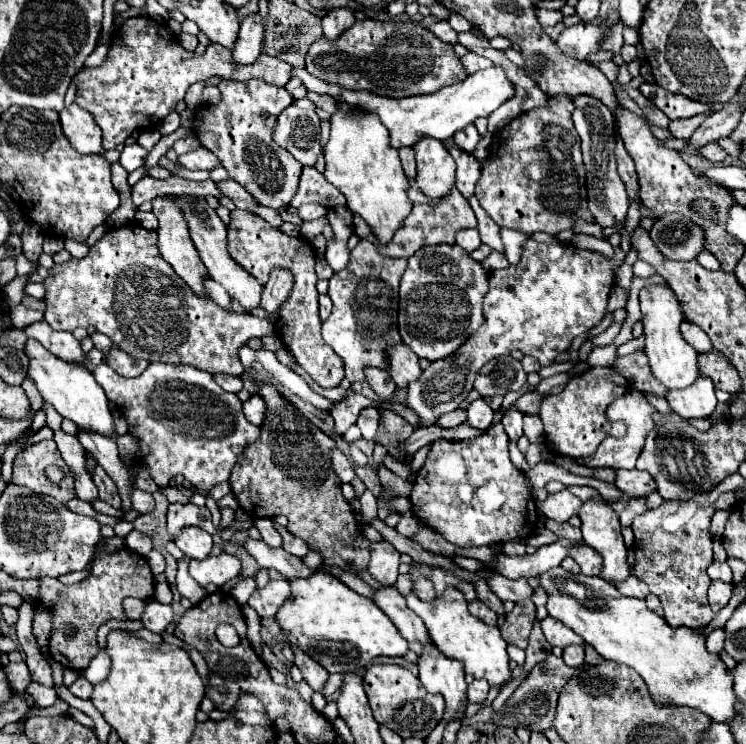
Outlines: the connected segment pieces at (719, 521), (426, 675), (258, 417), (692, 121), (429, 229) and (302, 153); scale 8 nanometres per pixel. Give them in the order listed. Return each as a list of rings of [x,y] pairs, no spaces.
[[[718,510],[714,513],[710,526],[710,534],[713,538],[722,537],[729,515],[729,511],[723,510]]]
[[[436,646],[418,656],[418,678],[426,690],[438,690],[446,700],[446,720],[454,720],[458,706],[466,700],[464,670],[458,660],[444,656]]]
[[[252,394],[252,396],[244,402],[244,416],[246,416],[246,420],[248,420],[250,424],[260,426],[262,420],[264,420],[264,412],[266,412],[266,408],[264,408],[264,400],[262,400],[260,396]]]
[[[700,114],[700,116],[694,116],[694,118],[688,118],[688,120],[672,120],[670,126],[668,126],[668,132],[674,136],[674,138],[680,138],[680,140],[688,140],[692,136],[692,132],[704,122],[708,114]]]
[[[410,186],[408,196],[412,200],[412,212],[404,220],[404,226],[394,234],[394,238],[386,246],[378,246],[378,252],[388,258],[410,258],[422,246],[436,246],[436,244],[454,244],[454,236],[458,230],[476,228],[476,216],[468,204],[468,200],[454,188],[446,198],[430,200],[426,198],[416,186]]]
[[[292,104],[278,116],[274,140],[300,164],[314,166],[320,154],[320,118],[314,110],[300,110]]]

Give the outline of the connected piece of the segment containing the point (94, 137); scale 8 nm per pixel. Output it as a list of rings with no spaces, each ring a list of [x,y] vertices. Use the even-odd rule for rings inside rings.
[[[72,104],[60,112],[60,122],[64,134],[80,154],[104,154],[102,130],[96,126],[94,118],[88,116],[78,104]]]

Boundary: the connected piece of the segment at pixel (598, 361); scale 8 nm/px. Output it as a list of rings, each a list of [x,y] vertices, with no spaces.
[[[604,346],[604,348],[594,348],[588,356],[588,366],[612,366],[616,360],[616,346]]]

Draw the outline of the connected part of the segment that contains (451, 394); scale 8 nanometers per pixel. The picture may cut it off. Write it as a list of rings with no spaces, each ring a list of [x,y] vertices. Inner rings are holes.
[[[532,238],[524,244],[524,254],[516,266],[508,266],[504,270],[496,270],[488,278],[488,294],[484,296],[484,324],[448,358],[434,360],[422,374],[420,380],[408,384],[404,406],[414,410],[420,426],[434,426],[440,416],[456,410],[472,392],[474,380],[480,368],[496,356],[506,356],[512,350],[520,350],[524,354],[534,356],[542,366],[554,364],[554,358],[560,352],[566,352],[572,346],[572,340],[580,334],[598,326],[606,313],[608,296],[614,288],[614,278],[618,268],[624,264],[626,254],[618,246],[614,256],[608,258],[600,252],[582,250],[574,244],[540,244]]]

